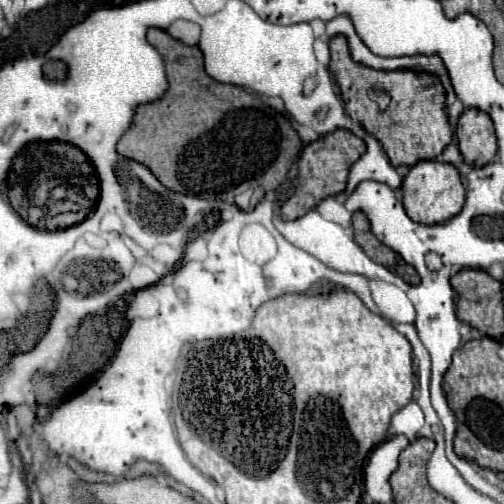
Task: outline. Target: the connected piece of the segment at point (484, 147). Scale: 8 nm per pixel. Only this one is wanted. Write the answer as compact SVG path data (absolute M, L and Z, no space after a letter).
M465 109L455 129L461 155L471 167L483 167L497 153L497 137L491 117L481 109Z

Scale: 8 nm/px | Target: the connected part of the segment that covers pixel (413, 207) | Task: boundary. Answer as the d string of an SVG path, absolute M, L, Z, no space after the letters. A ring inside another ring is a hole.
M419 161L417 165L413 165L403 179L401 191L403 191L403 207L405 207L407 215L413 221L427 223L427 225L441 223L445 219L457 215L465 201L465 189L463 189L457 169L453 165L441 163L441 161Z

